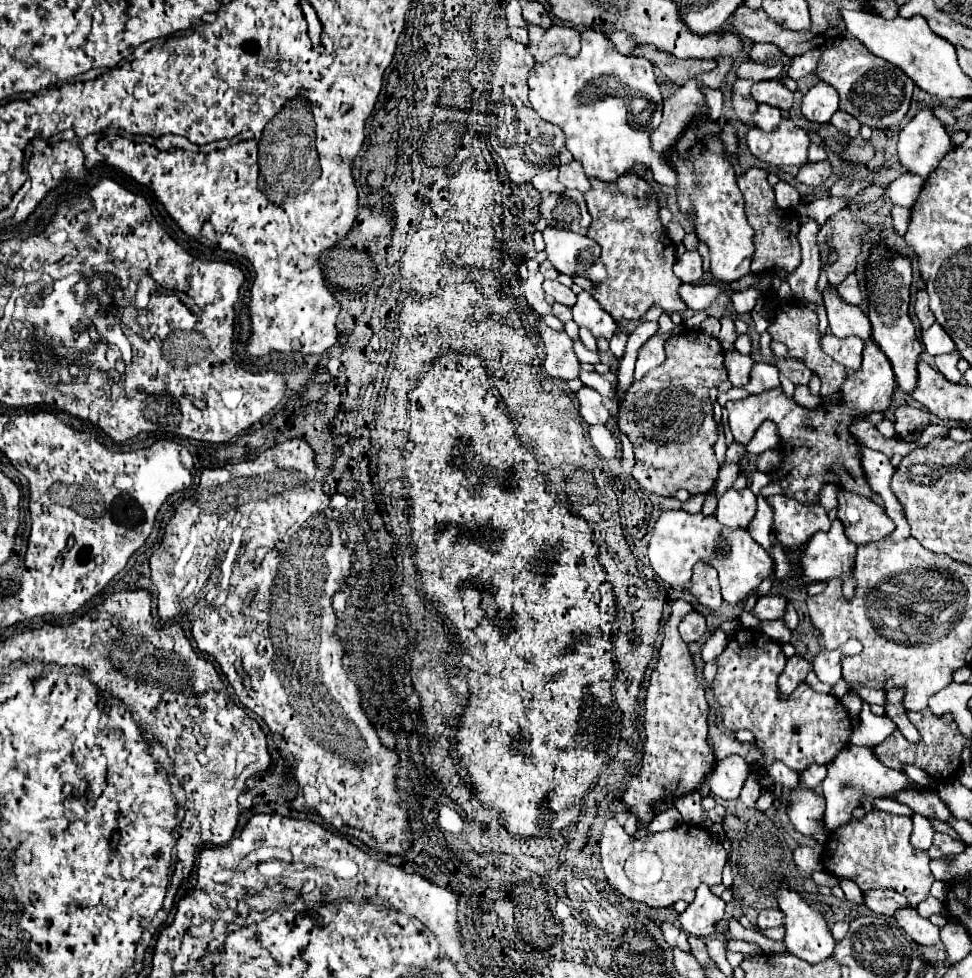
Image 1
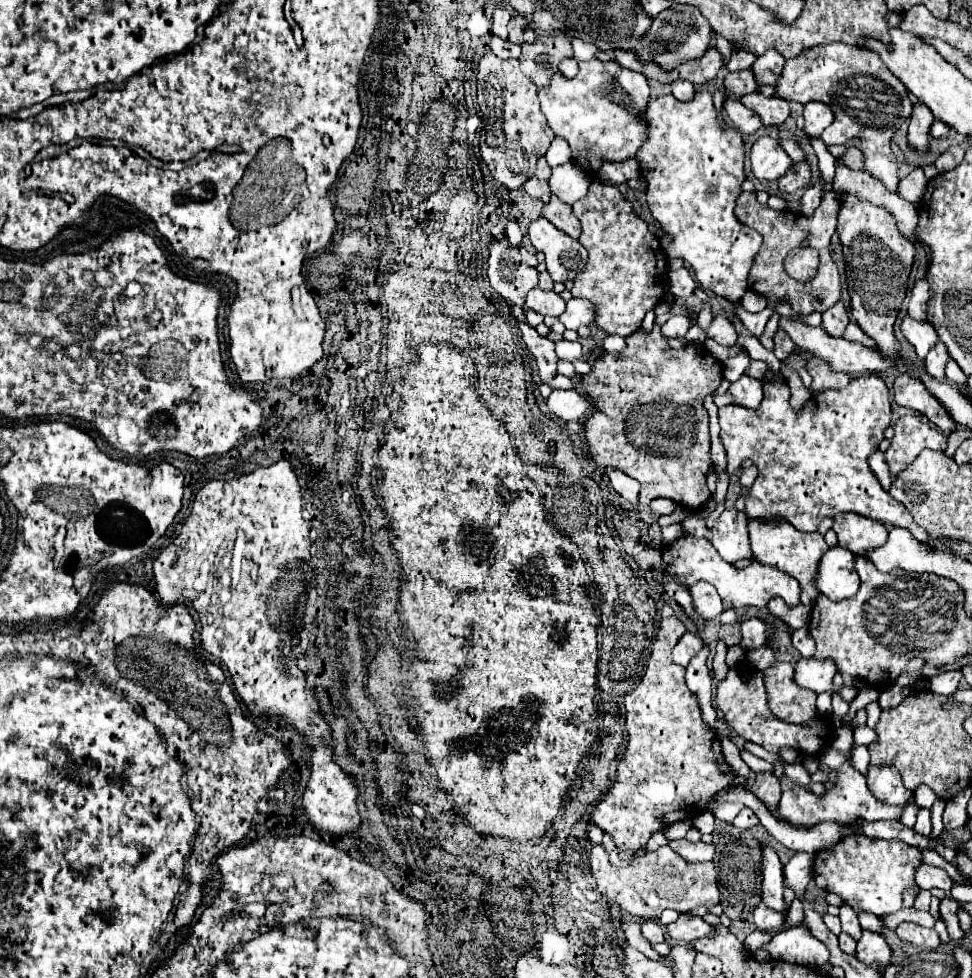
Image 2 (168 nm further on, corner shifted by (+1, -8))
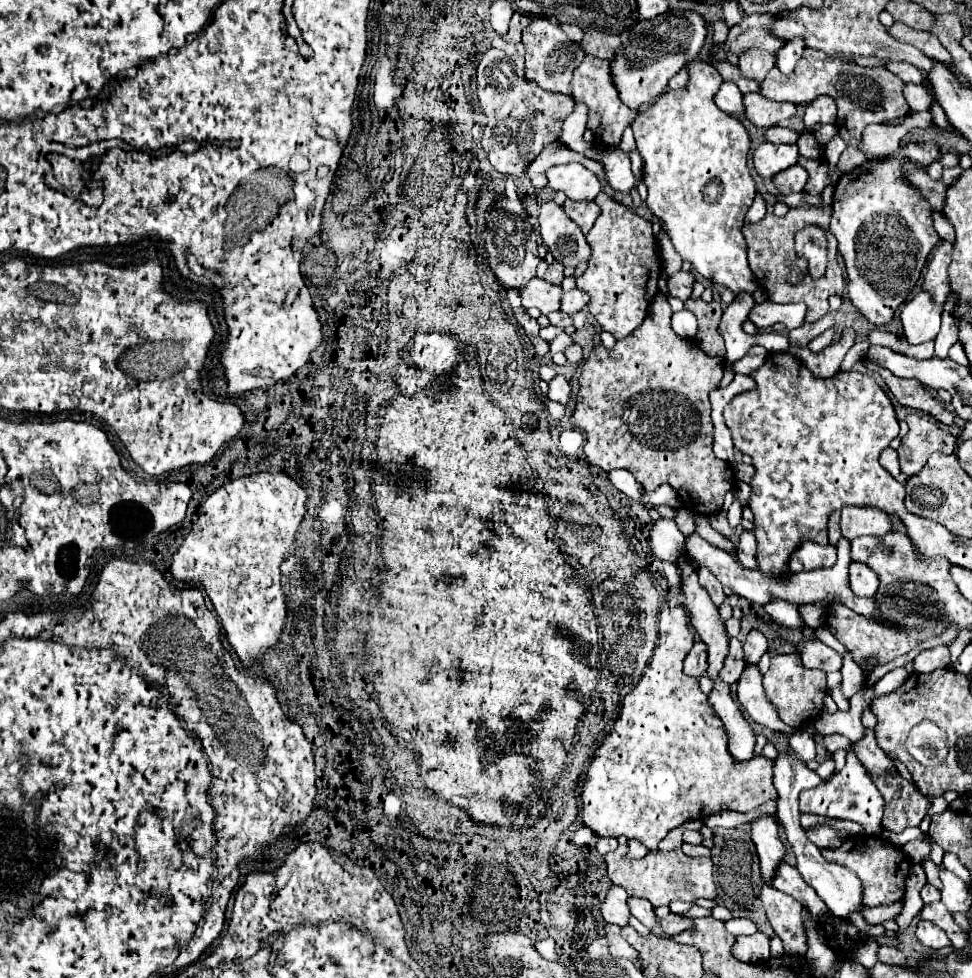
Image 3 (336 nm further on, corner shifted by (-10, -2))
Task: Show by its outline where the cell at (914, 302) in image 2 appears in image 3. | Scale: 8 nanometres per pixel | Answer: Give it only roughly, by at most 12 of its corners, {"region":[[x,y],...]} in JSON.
{"region":[[941,240],[927,266],[923,290],[941,306],[951,294],[947,266],[953,244]]}

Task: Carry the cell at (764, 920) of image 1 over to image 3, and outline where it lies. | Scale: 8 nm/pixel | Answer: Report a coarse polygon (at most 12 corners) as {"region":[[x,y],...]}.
{"region":[[767,884],[761,900],[785,954],[805,956],[803,906]]}

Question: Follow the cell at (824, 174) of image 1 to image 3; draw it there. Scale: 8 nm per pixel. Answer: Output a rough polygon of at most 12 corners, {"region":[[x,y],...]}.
{"region":[[799,164],[773,178],[779,194],[801,192],[807,170]]}

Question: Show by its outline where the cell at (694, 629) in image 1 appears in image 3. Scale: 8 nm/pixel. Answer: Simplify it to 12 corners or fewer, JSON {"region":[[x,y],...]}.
{"region":[[695,640],[685,672],[699,678],[707,670],[707,646]]}

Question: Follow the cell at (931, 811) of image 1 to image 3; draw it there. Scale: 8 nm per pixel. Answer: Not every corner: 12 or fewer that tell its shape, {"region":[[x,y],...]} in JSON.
{"region":[[871,730],[855,752],[875,776],[899,774],[895,762],[877,746]]}

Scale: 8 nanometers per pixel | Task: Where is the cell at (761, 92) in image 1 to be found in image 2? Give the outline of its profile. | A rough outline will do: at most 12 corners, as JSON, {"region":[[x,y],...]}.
{"region":[[758,92],[740,102],[764,126],[780,126],[790,116],[788,102]]}

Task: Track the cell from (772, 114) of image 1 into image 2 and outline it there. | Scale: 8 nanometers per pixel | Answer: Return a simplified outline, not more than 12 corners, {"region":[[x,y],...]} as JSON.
{"region":[[738,100],[722,104],[726,118],[740,132],[762,130],[760,118]]}

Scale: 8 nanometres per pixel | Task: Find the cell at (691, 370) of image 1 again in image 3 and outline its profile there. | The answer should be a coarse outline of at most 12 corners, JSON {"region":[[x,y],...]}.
{"region":[[667,298],[591,350],[573,426],[605,472],[723,508],[709,392],[725,360]]}

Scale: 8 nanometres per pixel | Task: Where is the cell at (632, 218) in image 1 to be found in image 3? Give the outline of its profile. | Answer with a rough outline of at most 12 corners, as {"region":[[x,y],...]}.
{"region":[[601,192],[577,288],[621,340],[663,262],[649,220]]}

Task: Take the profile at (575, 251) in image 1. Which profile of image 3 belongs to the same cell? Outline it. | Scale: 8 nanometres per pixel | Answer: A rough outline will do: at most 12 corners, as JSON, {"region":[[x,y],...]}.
{"region":[[555,202],[541,206],[541,238],[575,268],[591,260],[581,228]]}

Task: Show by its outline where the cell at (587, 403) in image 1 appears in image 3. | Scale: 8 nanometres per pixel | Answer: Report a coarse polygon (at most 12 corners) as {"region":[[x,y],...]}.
{"region":[[557,374],[549,382],[549,400],[571,402],[571,382]]}

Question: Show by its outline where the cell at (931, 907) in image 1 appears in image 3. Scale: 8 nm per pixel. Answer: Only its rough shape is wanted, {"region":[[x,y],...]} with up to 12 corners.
{"region":[[925,884],[921,898],[925,904],[941,900],[941,892],[935,886]]}

